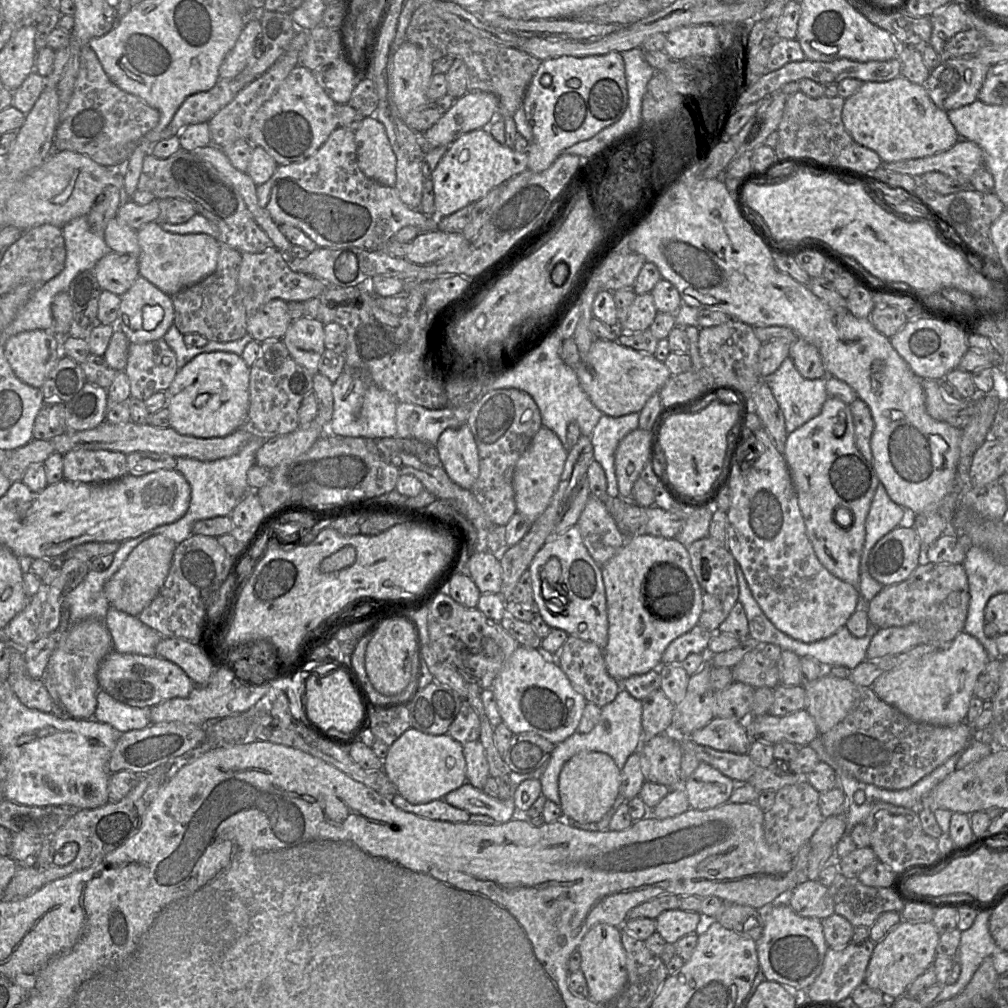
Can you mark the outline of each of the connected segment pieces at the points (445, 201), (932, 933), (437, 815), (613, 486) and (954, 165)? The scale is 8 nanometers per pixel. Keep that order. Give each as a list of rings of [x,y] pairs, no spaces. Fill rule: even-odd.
[[[487,128],[473,130],[461,135],[449,146],[431,175],[435,192],[435,214],[428,217],[437,217],[440,220],[481,200],[511,177],[527,170],[527,162],[526,153],[518,152],[505,144],[500,144],[492,137]]]
[[[901,921],[875,944],[864,983],[871,989],[880,991],[888,1000],[903,996],[911,983],[931,967],[936,957],[939,936],[932,922]]]
[[[397,794],[391,801],[397,808],[423,818],[451,823],[468,823],[470,819],[470,814],[467,811],[449,805],[444,799],[422,804],[411,804]]]
[[[639,413],[620,417],[603,414],[590,436],[594,449],[594,460],[602,466],[607,479],[607,495],[619,497],[615,474],[615,451],[620,441],[639,426]]]
[[[969,140],[956,143],[950,149],[932,156],[890,163],[883,162],[881,165],[888,171],[907,174],[914,178],[928,172],[941,172],[966,187],[970,187],[972,176],[983,166],[984,157],[981,148]]]

